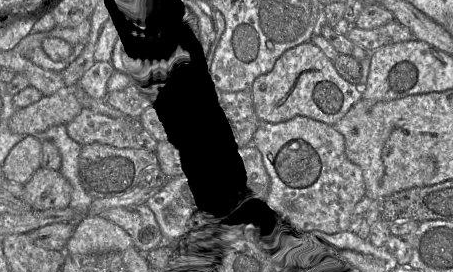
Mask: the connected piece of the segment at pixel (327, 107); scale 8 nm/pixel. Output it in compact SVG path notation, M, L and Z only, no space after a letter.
M308 41L284 51L268 73L256 77L253 81L248 80L247 96L251 100L253 113L260 122L279 123L294 117L306 117L334 126L355 103L362 99L362 89L345 81L335 70L333 61Z

